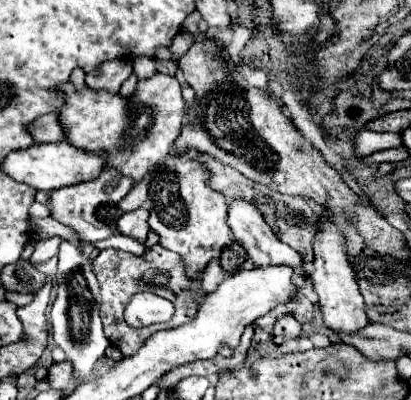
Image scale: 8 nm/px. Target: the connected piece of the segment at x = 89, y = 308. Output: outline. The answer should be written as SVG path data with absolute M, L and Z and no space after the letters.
M63 240L59 246L59 268L57 268L57 298L51 306L51 328L53 338L59 348L65 350L67 360L73 362L73 372L77 380L85 380L91 376L95 362L105 354L109 340L103 334L99 308L101 308L101 292L99 282L95 278L91 258L85 256L77 244Z

